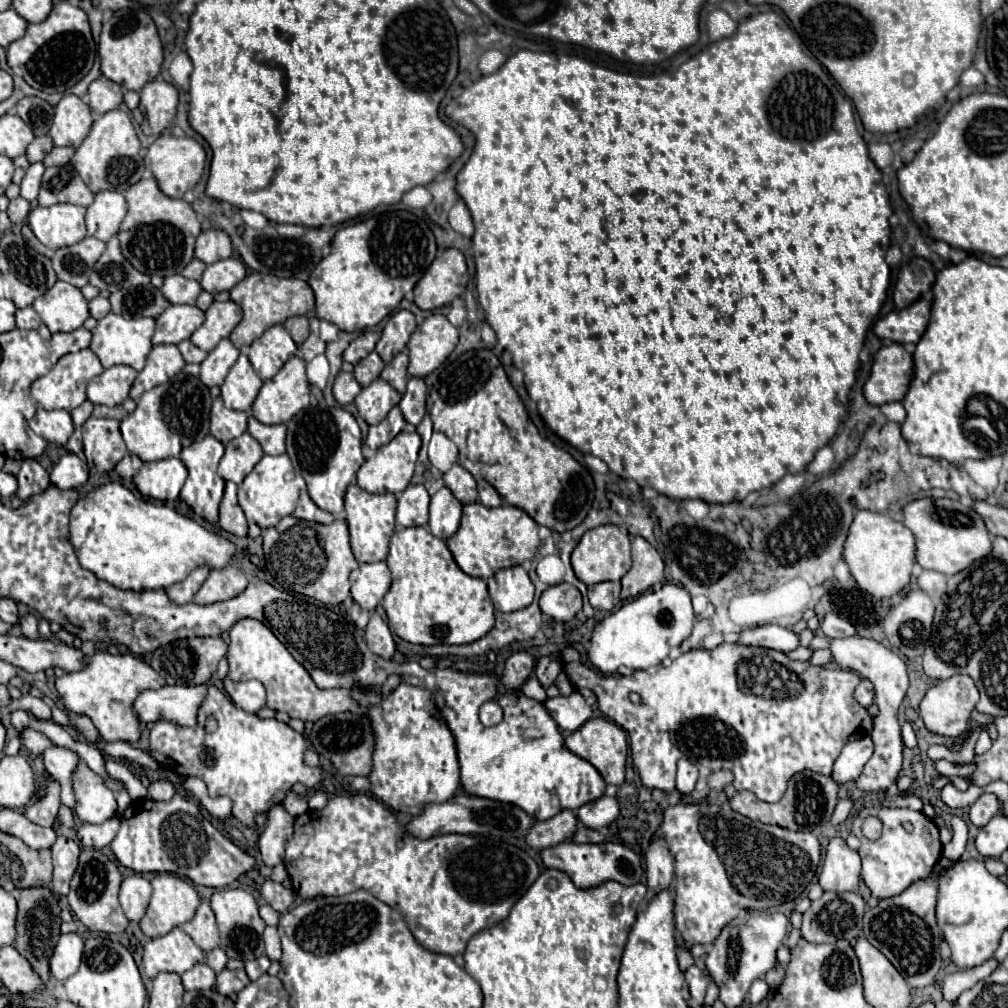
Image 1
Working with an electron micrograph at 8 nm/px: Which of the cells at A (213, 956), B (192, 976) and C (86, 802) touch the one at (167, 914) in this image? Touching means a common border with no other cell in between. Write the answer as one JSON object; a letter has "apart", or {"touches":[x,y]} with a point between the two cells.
{"A":"apart","B":"apart","C":"apart"}

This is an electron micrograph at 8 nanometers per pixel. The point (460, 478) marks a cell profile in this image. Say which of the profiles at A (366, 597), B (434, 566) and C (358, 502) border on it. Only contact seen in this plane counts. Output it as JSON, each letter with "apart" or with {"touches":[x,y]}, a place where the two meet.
{"A":"apart","B":"apart","C":"apart"}

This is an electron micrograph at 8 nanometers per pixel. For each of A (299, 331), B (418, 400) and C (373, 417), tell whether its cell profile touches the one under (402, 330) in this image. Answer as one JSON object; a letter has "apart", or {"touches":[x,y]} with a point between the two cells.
{"A":"apart","B":"apart","C":"apart"}

